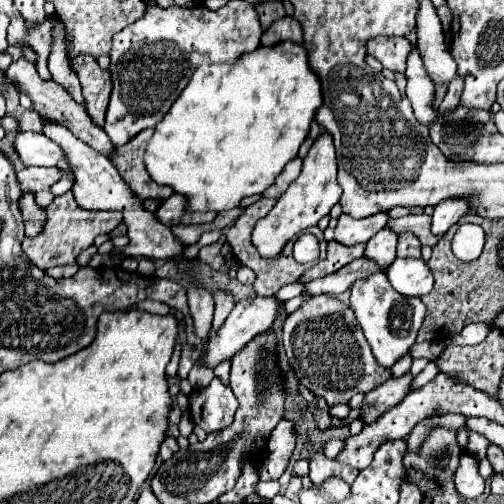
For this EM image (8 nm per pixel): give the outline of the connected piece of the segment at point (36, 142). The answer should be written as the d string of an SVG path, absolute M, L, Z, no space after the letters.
M18 132L14 150L22 158L24 166L54 166L64 158L64 152L58 150L58 146L42 132Z

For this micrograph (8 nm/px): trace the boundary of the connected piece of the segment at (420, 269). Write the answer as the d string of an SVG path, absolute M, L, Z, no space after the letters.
M396 258L386 272L392 288L402 296L424 296L430 292L434 278L424 260Z

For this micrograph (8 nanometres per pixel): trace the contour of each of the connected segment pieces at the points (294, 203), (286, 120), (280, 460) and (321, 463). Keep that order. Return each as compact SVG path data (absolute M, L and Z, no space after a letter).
M322 132L312 148L308 150L308 156L304 158L304 166L300 176L290 184L290 188L276 200L274 208L256 222L252 230L252 244L264 258L278 258L286 246L296 234L304 232L310 226L316 226L320 218L324 218L332 206L340 200L342 188L336 182L336 154L334 144L326 132Z
M278 44L274 48L262 48L260 46L256 52L250 52L250 54L242 56L242 60L238 60L238 64L208 64L208 66L202 66L194 72L190 84L182 90L178 100L172 104L170 112L166 112L166 116L156 124L154 136L150 138L150 142L146 146L144 166L150 174L150 178L156 184L170 186L176 194L182 194L186 198L186 206L188 206L186 210L190 210L190 212L232 210L240 204L242 198L262 194L270 184L274 184L274 180L284 170L284 166L298 154L298 148L306 140L308 130L310 130L310 122L312 122L314 112L318 110L320 104L322 104L322 92L320 92L318 76L314 76L314 72L310 72L310 66L308 66L308 60L306 60L306 50L300 44Z
M280 420L268 438L268 446L264 452L264 464L258 470L260 480L278 480L284 474L292 458L294 446L296 446L294 424L288 420Z
M320 450L310 452L308 462L310 462L310 474L308 476L314 484L322 484L322 480L328 480L330 476L338 476L338 478L346 480L348 484L352 484L358 476L358 470L354 470L354 468L350 468L338 460L326 458Z

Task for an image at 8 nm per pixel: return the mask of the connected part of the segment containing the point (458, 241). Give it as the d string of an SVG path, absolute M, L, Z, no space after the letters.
M477 224L461 225L456 231L451 248L454 255L464 262L475 260L482 253L485 244L485 232Z

